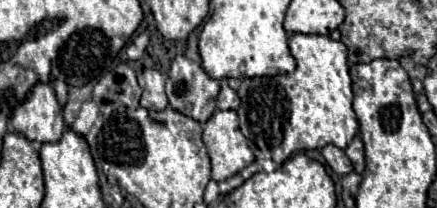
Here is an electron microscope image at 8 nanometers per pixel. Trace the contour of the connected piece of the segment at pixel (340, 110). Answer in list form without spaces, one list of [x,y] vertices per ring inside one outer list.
[[[292,34],[290,36],[290,54],[294,54],[296,70],[286,76],[276,78],[244,78],[238,90],[242,100],[238,108],[240,130],[242,134],[260,150],[258,154],[264,158],[274,158],[274,154],[288,158],[302,150],[320,150],[326,144],[334,144],[338,148],[346,148],[358,132],[358,120],[352,110],[352,82],[348,60],[346,60],[346,46],[336,42],[328,36],[316,34]]]

